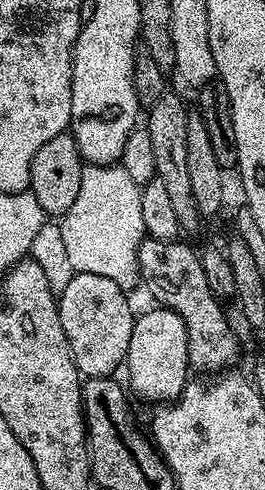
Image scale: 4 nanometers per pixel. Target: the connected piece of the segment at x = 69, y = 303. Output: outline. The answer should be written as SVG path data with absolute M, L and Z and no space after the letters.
M90 272L76 273L69 285L57 295L61 328L65 328L65 336L69 340L69 348L75 357L75 363L80 375L88 378L109 378L116 373L115 369L122 367L127 360L129 352L129 336L133 336L133 324L136 311L131 311L131 302L128 291L118 286L116 281L106 276L94 275Z

